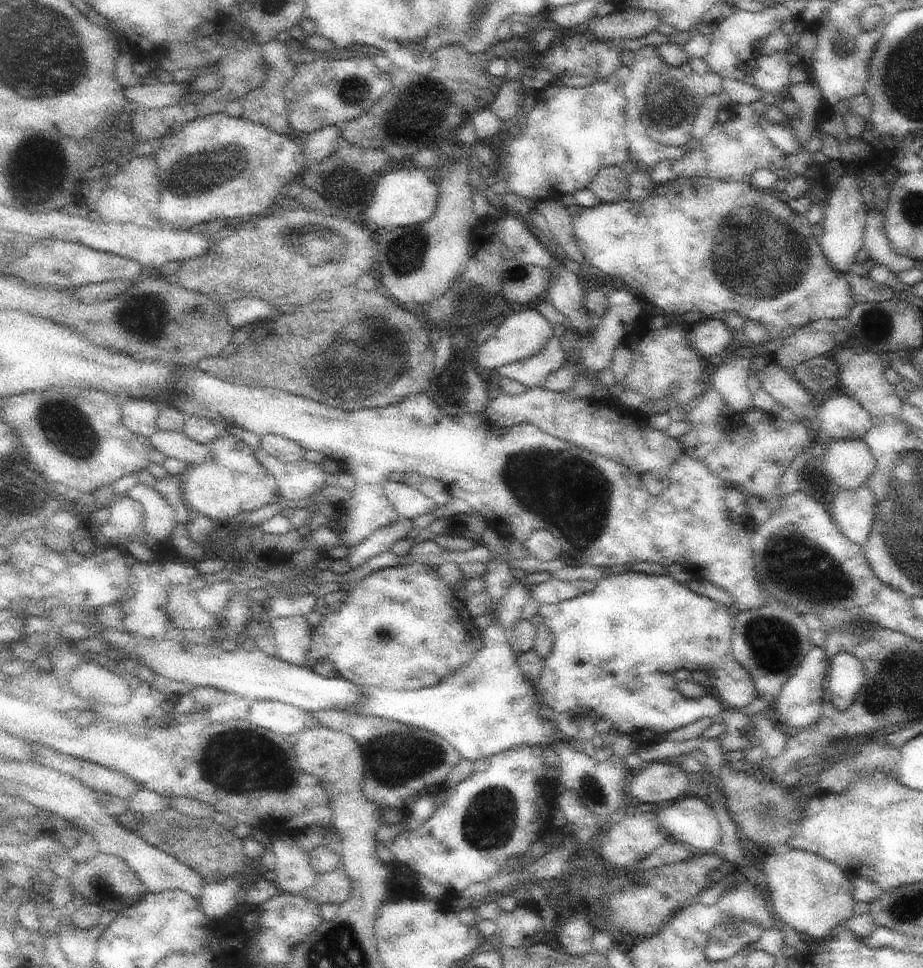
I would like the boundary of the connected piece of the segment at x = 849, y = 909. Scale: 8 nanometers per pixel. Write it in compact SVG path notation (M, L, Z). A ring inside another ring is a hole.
M788 848L776 854L772 852L772 856L765 860L762 870L766 875L767 885L773 898L772 911L803 937L824 942L854 916L854 906L857 901L853 897L851 878L835 862L826 860L813 852Z

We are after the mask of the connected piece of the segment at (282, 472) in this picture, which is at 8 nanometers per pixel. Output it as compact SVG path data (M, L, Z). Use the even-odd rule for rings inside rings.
M262 447L254 451L258 462L276 480L286 500L303 500L320 492L328 482L328 473L324 465L312 463L305 458L295 463L285 463L268 454Z

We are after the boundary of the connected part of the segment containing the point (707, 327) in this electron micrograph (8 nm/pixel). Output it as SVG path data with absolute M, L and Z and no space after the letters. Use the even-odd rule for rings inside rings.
M704 318L690 326L690 342L702 354L722 354L736 338L736 334L722 318Z

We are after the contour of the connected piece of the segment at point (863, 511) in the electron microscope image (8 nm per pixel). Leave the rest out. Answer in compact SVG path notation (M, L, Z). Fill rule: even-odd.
M869 485L855 491L840 489L831 502L832 517L842 534L855 545L867 545L874 519L876 499Z

